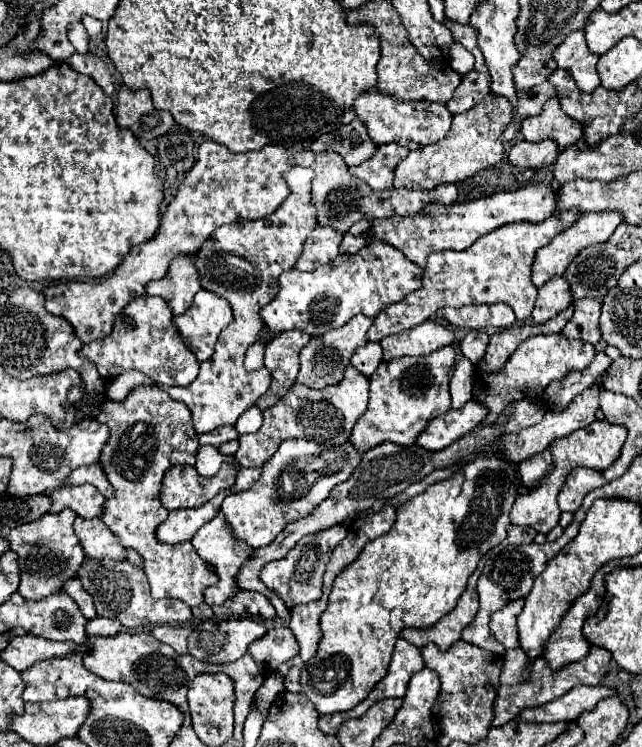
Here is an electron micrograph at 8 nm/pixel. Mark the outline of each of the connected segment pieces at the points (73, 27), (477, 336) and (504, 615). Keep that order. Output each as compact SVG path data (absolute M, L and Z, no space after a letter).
M80 22L70 24L68 38L76 46L76 52L88 52L88 32L86 32L86 28Z
M472 330L468 332L462 340L460 340L460 350L462 354L474 364L478 366L478 362L484 358L486 354L486 346L490 342L490 336L486 332L478 332L478 330Z
M516 598L514 602L508 602L502 610L498 610L494 614L494 618L490 620L490 630L496 636L496 640L500 644L504 644L506 648L518 648L518 628L516 628L516 618L522 612L524 600Z

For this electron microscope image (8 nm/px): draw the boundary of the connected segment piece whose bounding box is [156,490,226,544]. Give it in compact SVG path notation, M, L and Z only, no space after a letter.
M222 490L218 496L214 496L210 502L202 504L200 508L170 512L168 518L156 528L156 540L162 544L180 544L192 540L194 534L216 516L224 496L226 490Z

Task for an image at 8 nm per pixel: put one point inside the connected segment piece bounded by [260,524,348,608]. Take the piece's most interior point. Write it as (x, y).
(297, 578)

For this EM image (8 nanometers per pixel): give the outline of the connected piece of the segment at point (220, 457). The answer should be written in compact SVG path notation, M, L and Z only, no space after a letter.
M210 445L199 446L195 468L201 476L214 476L224 462L232 462L234 466L238 466L234 462L234 456L223 455L217 448L212 448Z

